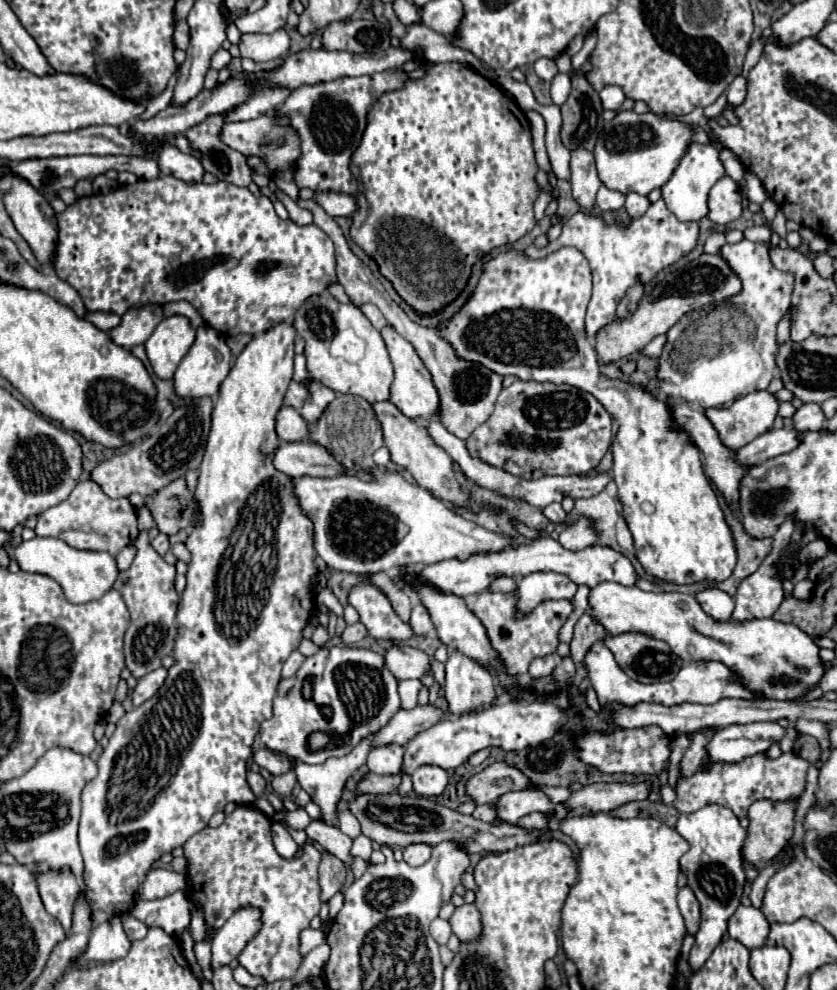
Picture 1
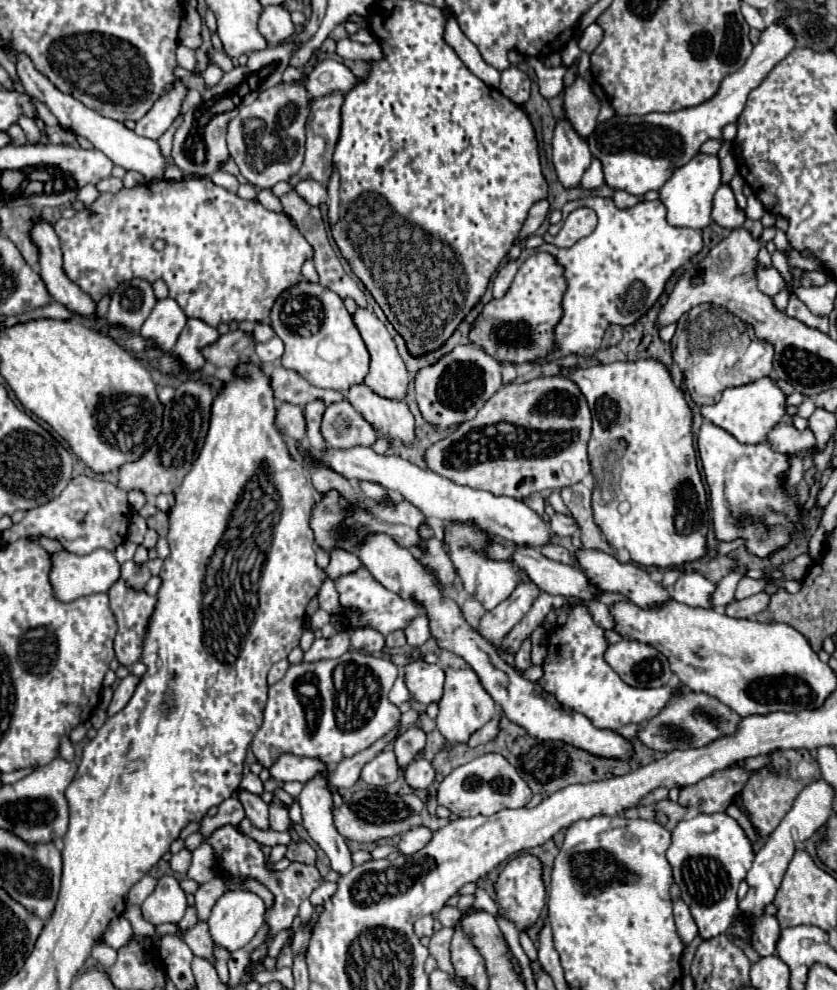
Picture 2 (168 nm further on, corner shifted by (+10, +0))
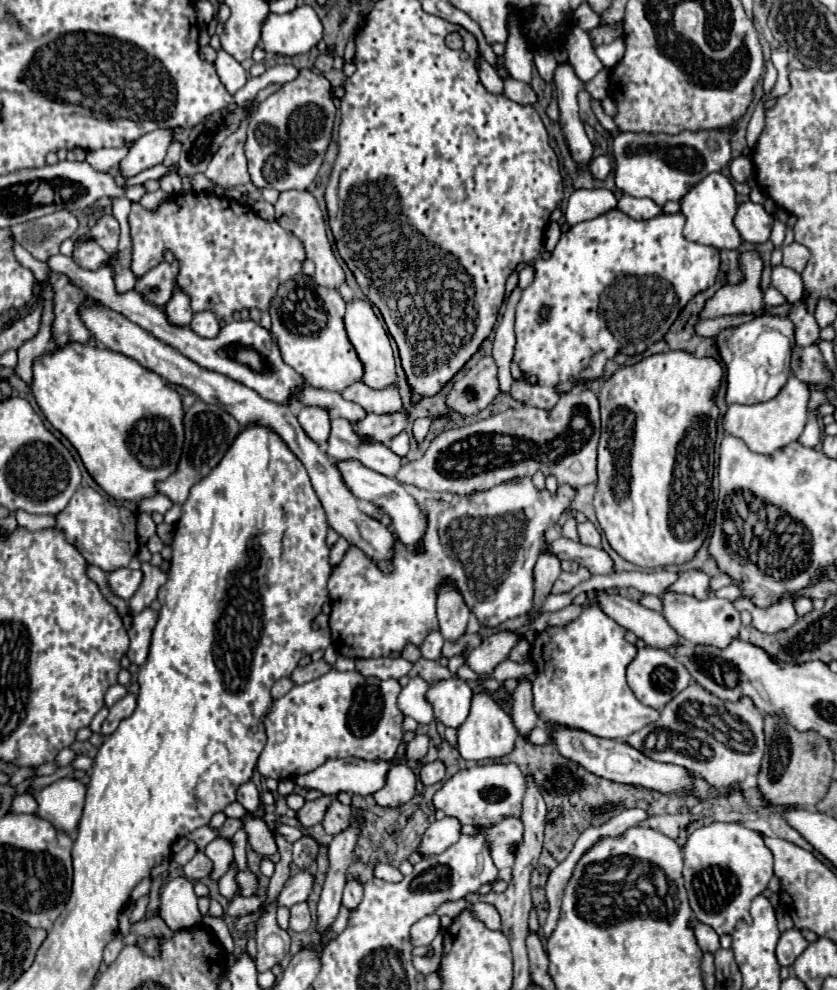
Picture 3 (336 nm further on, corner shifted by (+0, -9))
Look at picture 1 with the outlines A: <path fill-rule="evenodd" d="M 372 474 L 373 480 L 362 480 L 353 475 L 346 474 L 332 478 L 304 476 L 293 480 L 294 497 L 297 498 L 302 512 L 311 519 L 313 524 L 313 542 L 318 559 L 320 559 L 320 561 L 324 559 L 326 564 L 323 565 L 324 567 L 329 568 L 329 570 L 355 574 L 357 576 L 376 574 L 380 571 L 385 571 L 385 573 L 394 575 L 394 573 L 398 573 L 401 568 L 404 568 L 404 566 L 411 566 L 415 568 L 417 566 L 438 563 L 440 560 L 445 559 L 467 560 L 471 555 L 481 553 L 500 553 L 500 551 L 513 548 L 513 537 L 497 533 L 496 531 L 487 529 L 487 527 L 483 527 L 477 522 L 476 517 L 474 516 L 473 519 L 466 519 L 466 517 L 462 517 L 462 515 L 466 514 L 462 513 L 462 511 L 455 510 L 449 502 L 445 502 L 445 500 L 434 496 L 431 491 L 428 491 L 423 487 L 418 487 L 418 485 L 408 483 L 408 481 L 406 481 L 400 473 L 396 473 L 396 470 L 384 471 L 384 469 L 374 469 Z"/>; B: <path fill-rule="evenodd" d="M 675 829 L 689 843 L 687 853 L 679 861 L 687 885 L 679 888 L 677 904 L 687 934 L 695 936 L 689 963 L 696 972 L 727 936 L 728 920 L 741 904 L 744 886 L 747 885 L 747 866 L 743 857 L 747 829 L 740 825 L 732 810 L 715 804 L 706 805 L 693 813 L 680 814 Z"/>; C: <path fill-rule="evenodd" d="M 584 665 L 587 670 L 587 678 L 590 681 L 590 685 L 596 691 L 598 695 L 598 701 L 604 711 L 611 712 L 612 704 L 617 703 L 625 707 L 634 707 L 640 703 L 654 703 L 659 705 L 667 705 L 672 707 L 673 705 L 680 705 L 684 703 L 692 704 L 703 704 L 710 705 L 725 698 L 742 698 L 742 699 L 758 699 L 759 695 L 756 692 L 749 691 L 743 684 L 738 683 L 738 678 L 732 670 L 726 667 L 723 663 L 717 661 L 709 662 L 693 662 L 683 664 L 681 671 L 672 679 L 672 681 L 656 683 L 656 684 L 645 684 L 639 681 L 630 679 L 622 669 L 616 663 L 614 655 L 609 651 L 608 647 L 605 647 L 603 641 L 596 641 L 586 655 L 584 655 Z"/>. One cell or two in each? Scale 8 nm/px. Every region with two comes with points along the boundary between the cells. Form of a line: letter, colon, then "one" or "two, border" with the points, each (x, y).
A: one
B: two, border (687, 883), (687, 886), (693, 892), (700, 905), (700, 922), (695, 935)
C: one

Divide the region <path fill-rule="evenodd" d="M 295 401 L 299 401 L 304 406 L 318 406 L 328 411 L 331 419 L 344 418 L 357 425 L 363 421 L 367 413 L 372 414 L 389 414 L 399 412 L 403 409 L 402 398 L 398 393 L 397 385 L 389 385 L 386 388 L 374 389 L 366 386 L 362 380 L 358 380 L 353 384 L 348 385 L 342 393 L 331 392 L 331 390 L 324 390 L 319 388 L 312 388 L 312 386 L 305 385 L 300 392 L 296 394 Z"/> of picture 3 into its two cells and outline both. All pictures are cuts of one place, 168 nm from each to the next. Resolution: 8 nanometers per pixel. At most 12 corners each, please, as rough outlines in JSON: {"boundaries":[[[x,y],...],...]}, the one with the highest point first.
{"boundaries":[[[362,380],[342,390],[342,398],[366,413],[403,409],[397,385],[374,389]],[[307,384],[295,401],[324,408],[331,419],[344,418],[354,425],[367,416],[362,406],[341,393]]]}

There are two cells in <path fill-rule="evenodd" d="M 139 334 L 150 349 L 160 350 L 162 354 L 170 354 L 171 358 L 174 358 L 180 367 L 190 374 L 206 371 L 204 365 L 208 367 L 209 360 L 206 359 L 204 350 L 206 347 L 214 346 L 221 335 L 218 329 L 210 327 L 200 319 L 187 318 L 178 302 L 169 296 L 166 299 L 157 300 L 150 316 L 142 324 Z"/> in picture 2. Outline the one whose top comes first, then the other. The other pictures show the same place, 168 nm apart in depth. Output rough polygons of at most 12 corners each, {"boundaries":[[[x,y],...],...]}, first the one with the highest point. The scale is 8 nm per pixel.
{"boundaries":[[[168,296],[157,300],[139,334],[170,354],[187,316]],[[187,318],[171,358],[190,374],[209,365],[204,350],[220,335]]]}

